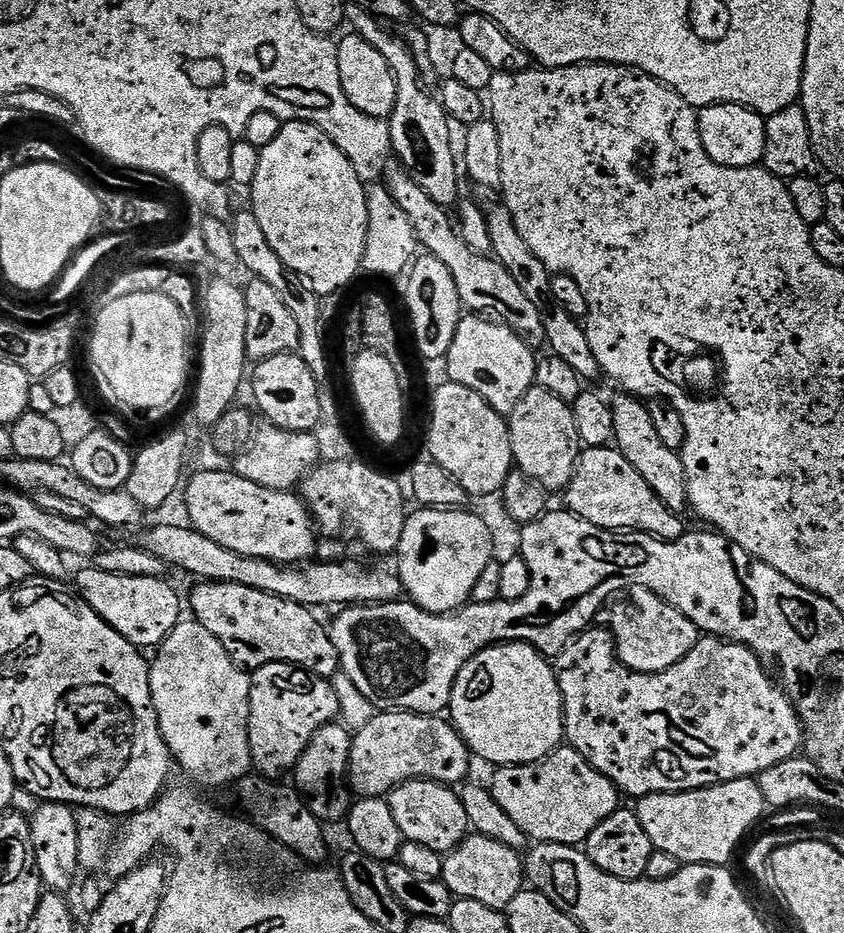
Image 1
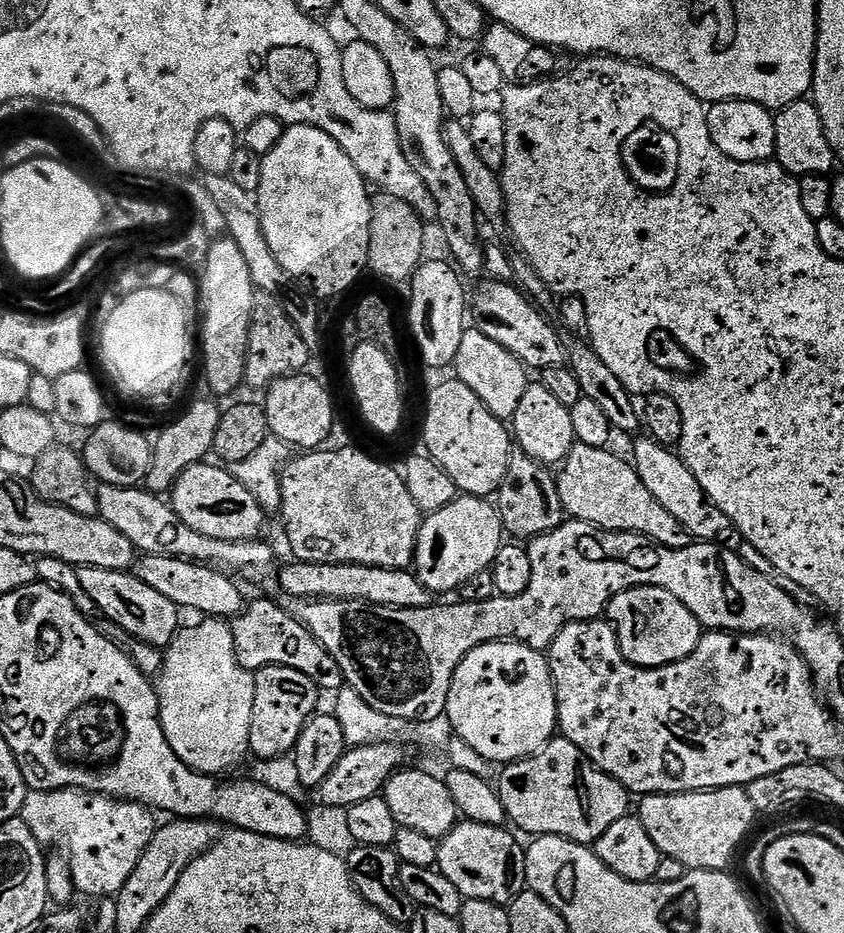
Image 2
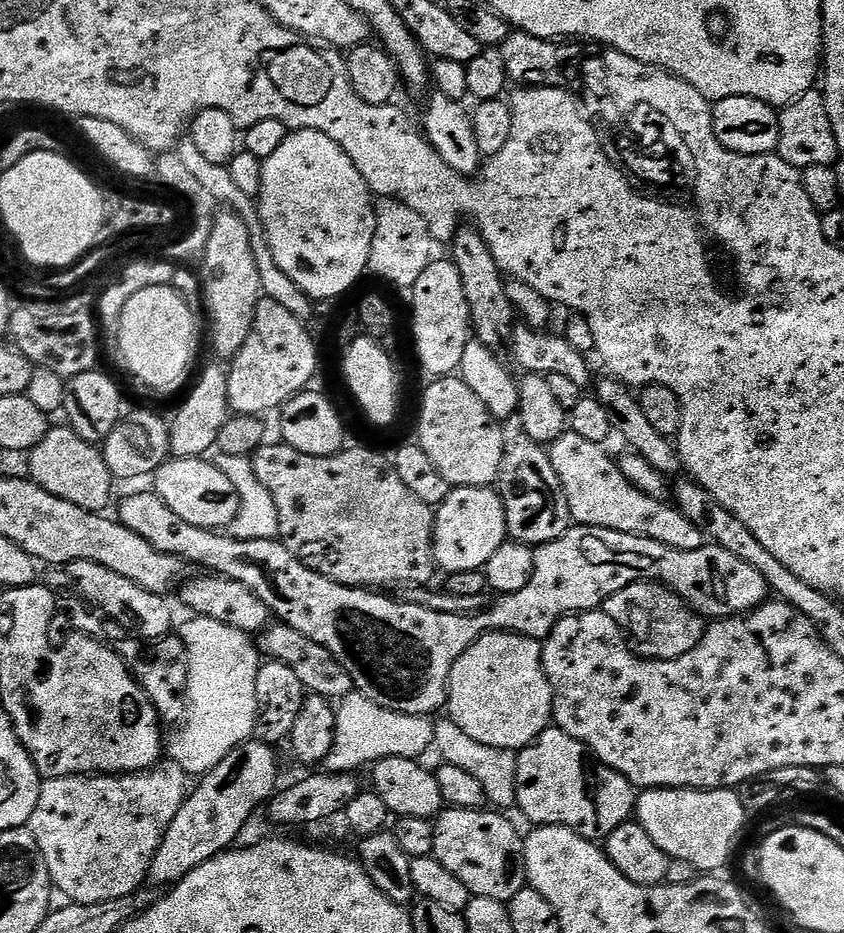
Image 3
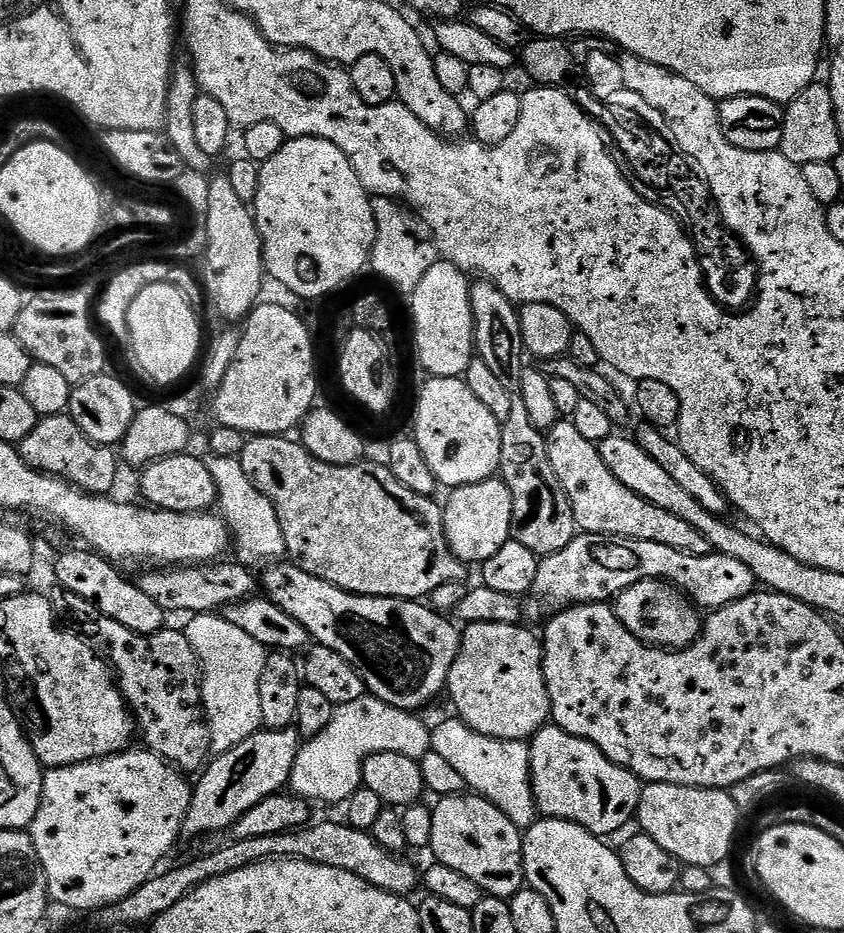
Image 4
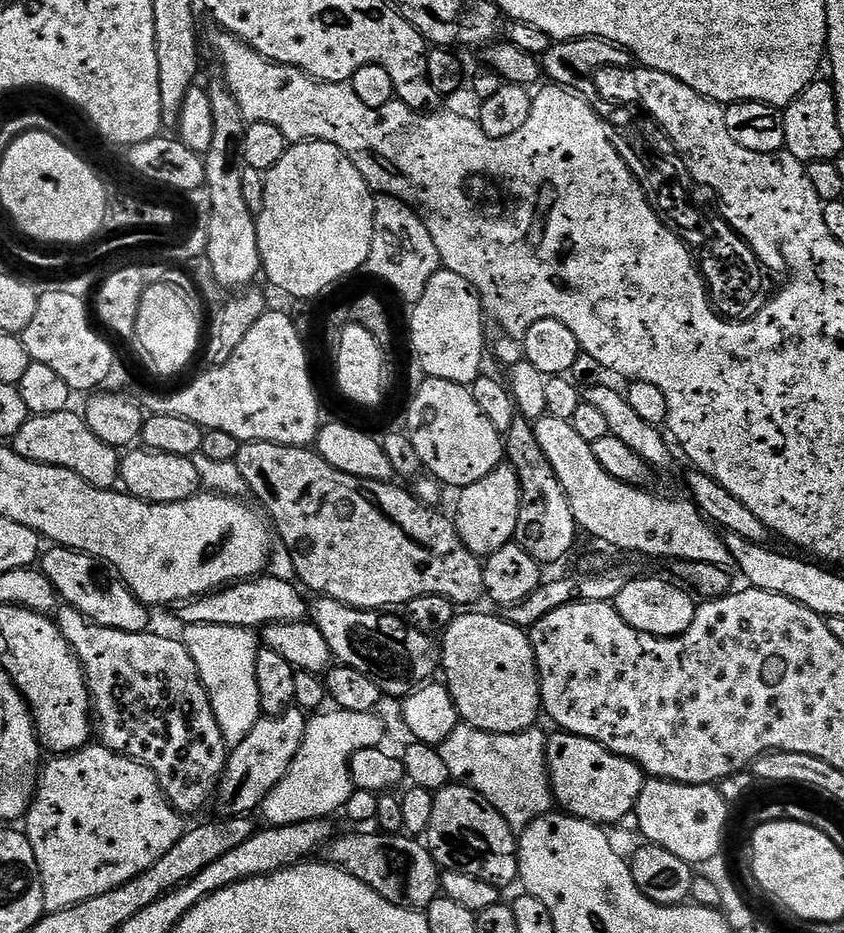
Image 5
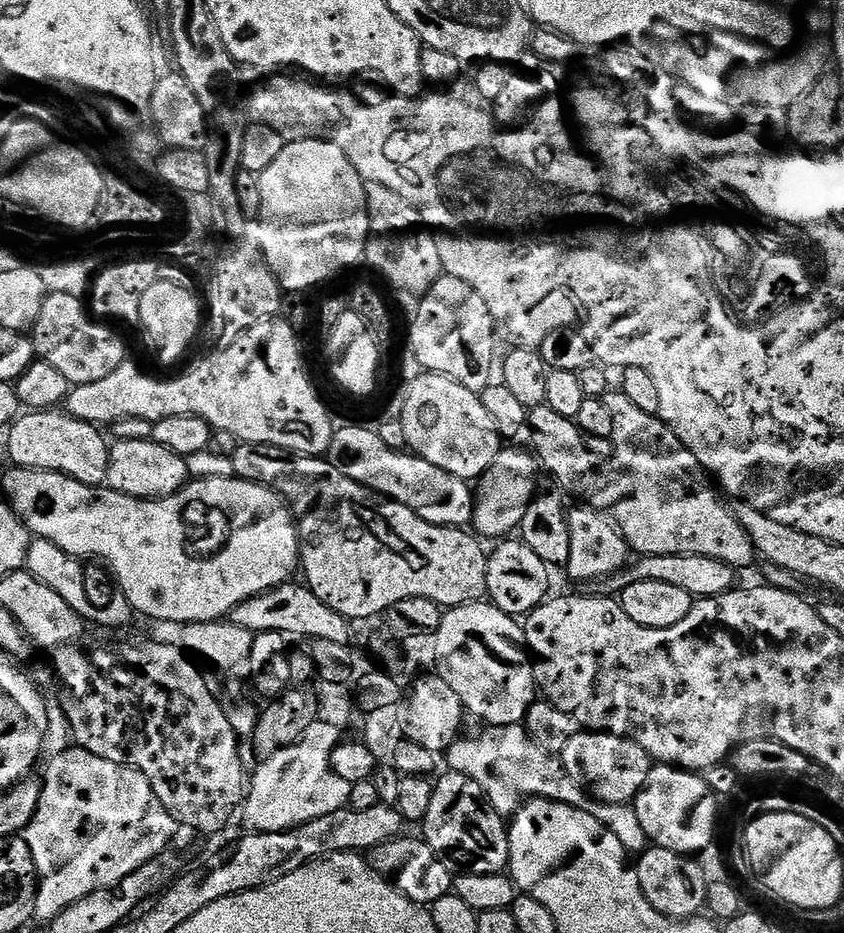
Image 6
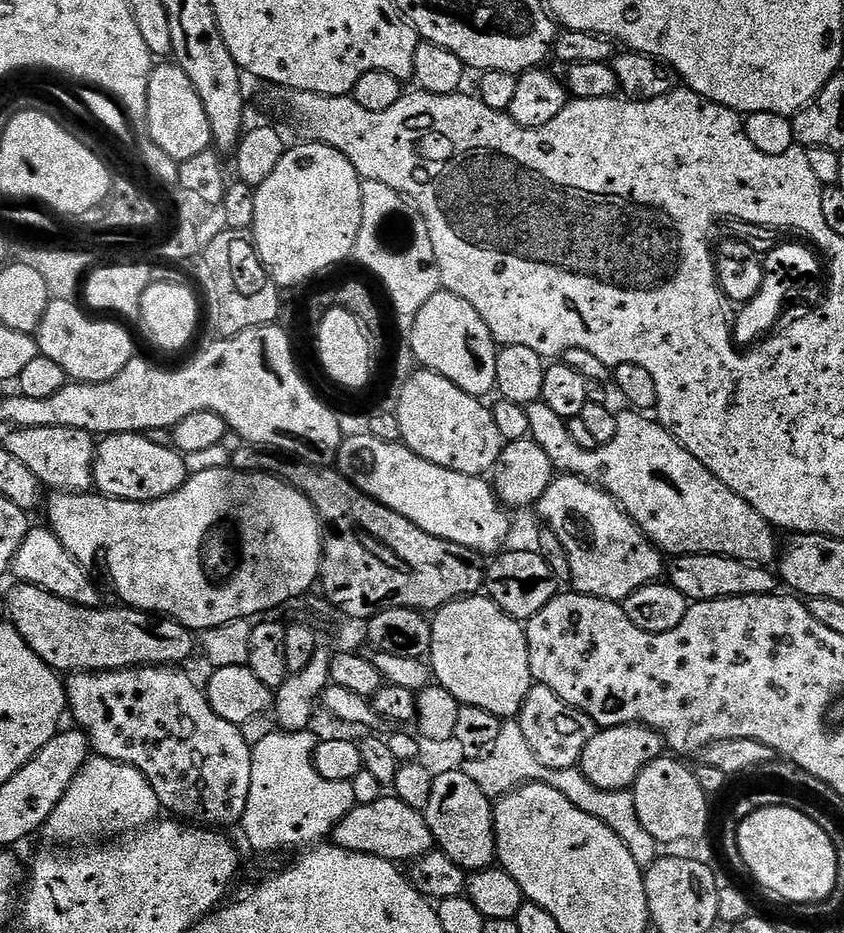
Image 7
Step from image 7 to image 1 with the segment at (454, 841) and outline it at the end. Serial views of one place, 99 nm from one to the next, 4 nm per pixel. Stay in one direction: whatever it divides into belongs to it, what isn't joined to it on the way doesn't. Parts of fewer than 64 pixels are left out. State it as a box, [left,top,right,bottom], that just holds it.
[444,834,526,910]

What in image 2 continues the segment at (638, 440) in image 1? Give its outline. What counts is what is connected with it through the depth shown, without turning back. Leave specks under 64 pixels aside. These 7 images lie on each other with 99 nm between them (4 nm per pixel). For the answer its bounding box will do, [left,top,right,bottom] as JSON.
[630,434,737,548]

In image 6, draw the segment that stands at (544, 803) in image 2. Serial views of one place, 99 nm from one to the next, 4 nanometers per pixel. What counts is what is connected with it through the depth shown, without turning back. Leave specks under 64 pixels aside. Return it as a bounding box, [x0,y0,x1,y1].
[562,730,654,804]

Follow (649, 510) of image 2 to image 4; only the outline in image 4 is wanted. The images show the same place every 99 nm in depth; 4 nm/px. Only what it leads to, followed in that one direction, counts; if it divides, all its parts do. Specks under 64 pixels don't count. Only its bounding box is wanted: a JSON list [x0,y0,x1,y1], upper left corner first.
[546,419,712,556]

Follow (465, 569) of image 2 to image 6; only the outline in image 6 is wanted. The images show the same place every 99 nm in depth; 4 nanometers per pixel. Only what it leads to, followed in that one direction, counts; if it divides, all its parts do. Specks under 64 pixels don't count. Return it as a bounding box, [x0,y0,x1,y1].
[471,446,538,542]

